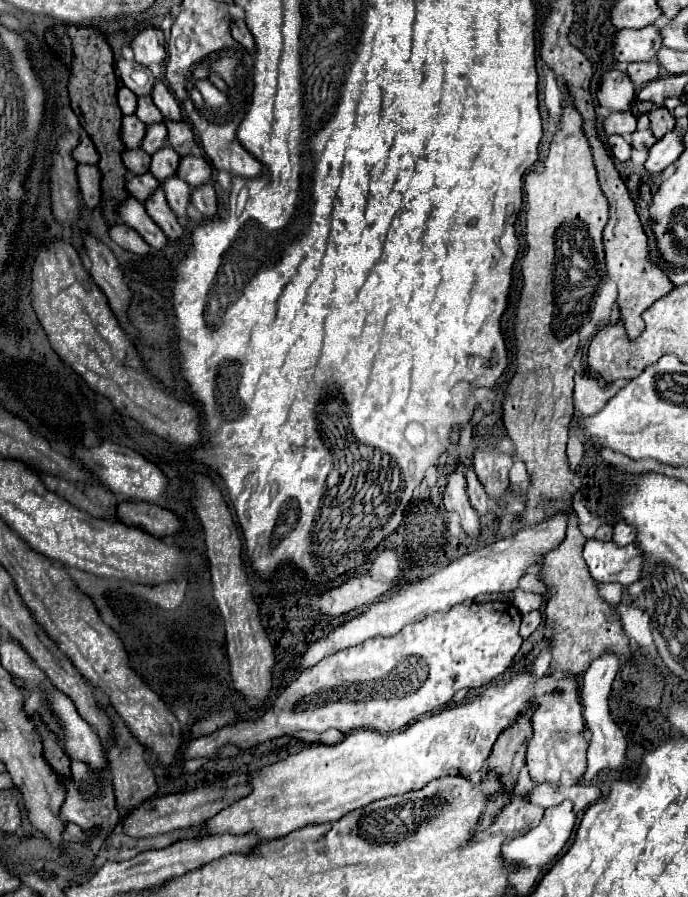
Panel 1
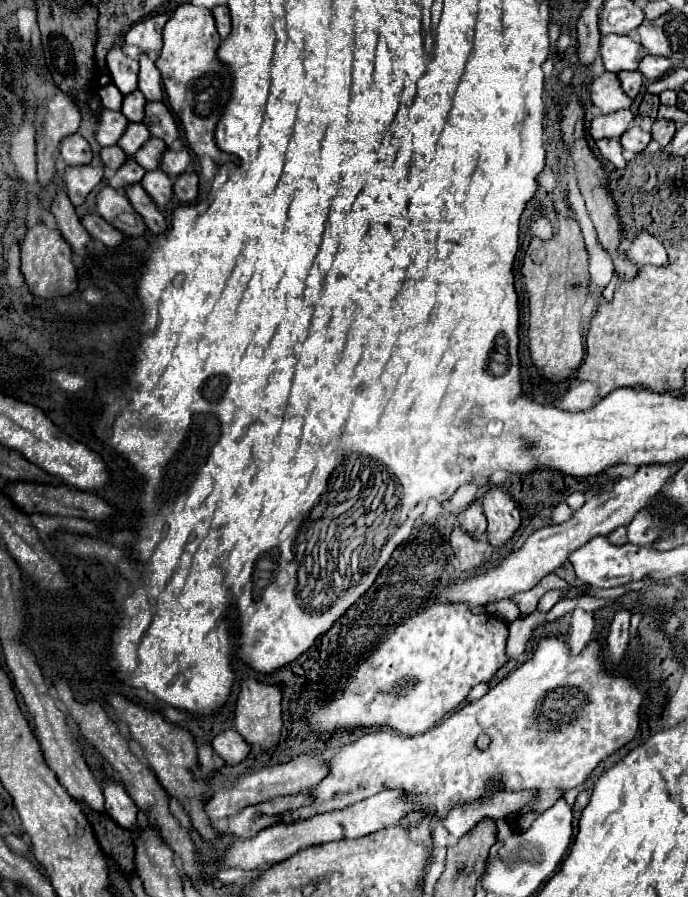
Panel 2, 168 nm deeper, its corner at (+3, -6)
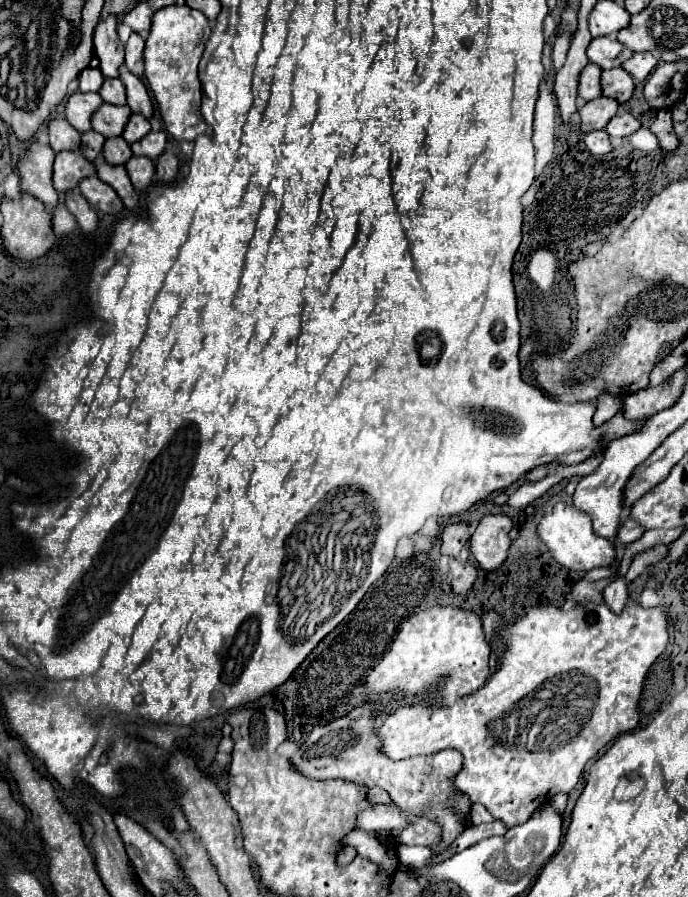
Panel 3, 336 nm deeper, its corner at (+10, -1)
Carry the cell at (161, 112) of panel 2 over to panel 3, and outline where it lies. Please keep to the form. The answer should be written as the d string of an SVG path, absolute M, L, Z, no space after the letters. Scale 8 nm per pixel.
M125 65L119 73L119 79L125 83L127 105L131 107L131 111L143 115L145 119L151 119L153 117L153 103L151 103L151 97L147 93L147 87L143 85L143 81L139 77L135 77L133 73L129 73L125 69Z

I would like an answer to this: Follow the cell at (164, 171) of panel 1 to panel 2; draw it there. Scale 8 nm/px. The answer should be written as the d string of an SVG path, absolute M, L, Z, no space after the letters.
M152 136L146 140L146 146L142 146L142 150L138 150L134 158L144 170L156 170L160 166L160 158L164 150L166 150L166 144L160 138Z

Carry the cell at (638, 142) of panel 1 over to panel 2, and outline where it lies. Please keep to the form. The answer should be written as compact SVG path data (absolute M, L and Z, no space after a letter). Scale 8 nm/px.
M632 126L622 134L620 142L622 142L622 148L628 152L642 152L650 142L650 132L644 132L642 128Z

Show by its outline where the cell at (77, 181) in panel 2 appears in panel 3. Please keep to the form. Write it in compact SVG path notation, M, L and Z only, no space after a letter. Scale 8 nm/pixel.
M63 151L57 153L55 165L53 165L53 185L57 193L67 193L79 187L81 179L95 175L97 169L91 161L87 161L81 153Z

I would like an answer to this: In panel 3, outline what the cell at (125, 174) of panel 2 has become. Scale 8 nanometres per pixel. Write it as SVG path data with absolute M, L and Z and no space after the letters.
M123 137L107 139L103 145L103 157L109 165L125 165L131 155L131 147L127 145L127 141L123 141Z

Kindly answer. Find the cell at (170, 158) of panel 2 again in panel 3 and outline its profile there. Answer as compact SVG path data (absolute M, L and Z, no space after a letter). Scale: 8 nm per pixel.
M151 131L147 137L143 137L143 141L137 141L135 145L131 145L131 149L133 149L133 155L143 155L155 161L159 155L163 155L165 145L167 145L165 131L159 131L159 133Z

